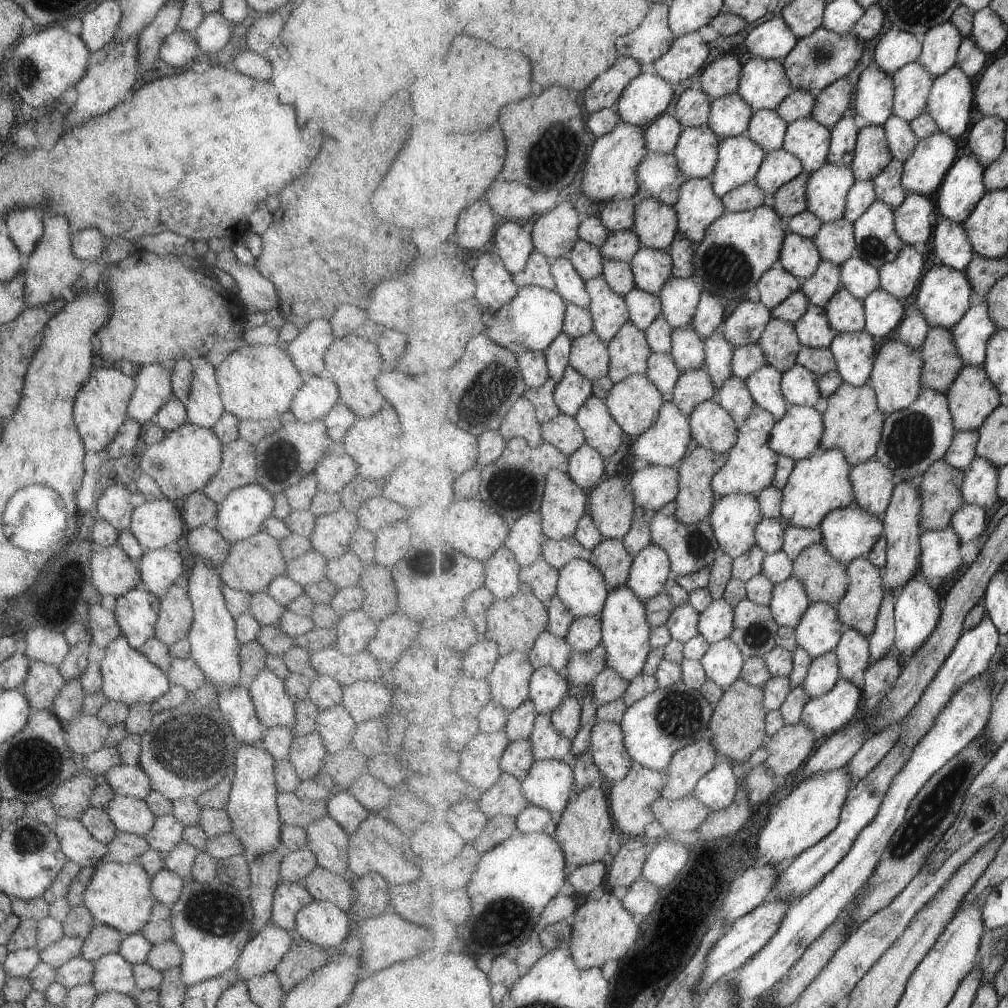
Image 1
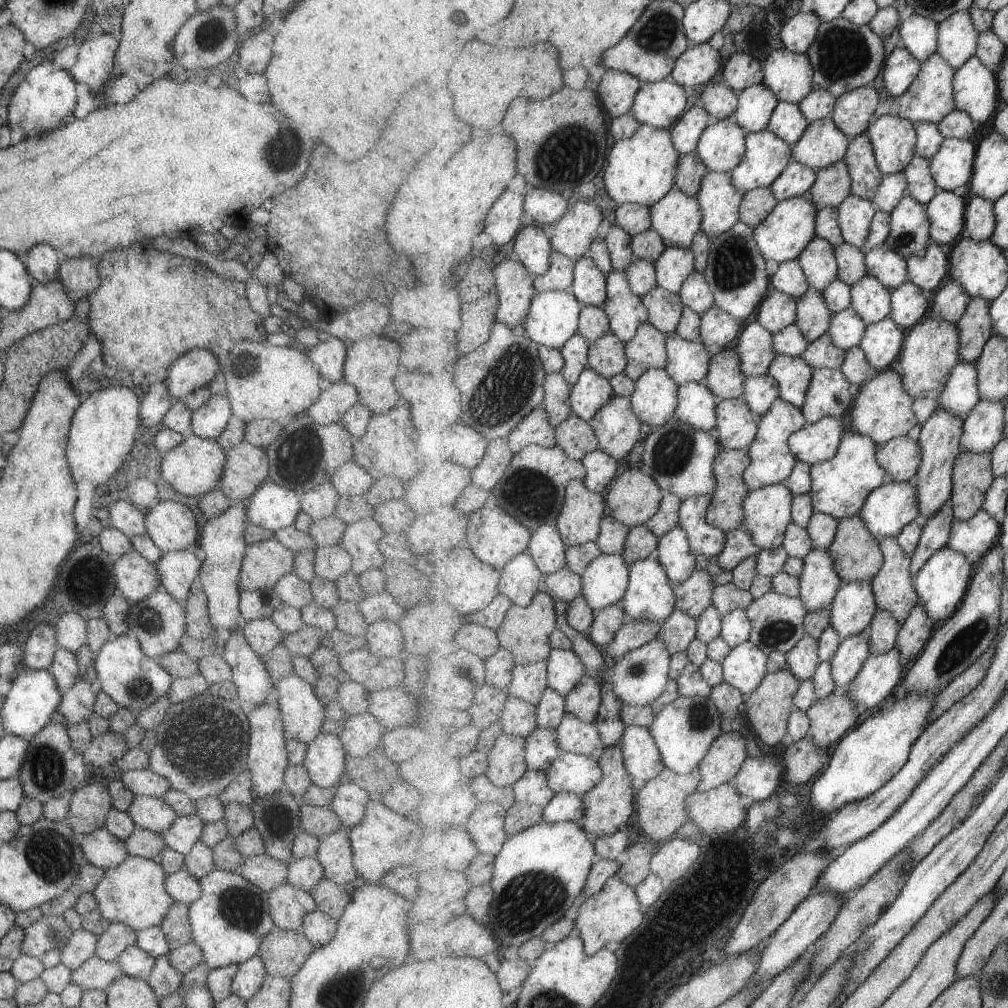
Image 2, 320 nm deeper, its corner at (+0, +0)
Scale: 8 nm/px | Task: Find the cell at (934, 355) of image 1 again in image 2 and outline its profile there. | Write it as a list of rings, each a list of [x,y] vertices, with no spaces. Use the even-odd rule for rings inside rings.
[[[973,297],[967,312],[957,323],[962,334],[962,360],[978,361],[987,342],[997,333],[990,313],[991,302],[983,297]]]

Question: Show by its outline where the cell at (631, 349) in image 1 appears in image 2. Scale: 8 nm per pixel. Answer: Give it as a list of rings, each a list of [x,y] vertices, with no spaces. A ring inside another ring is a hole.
[[[650,322],[641,326],[633,340],[626,343],[626,353],[628,365],[625,370],[634,381],[638,381],[648,370],[665,369],[669,362],[666,340],[668,335],[663,334],[656,326]]]

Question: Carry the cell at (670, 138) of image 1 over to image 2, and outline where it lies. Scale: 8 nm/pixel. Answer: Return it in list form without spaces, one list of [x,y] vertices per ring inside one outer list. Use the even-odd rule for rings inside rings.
[[[698,104],[683,113],[683,116],[670,128],[674,136],[674,145],[681,156],[697,152],[700,138],[711,125],[710,122],[708,110]]]

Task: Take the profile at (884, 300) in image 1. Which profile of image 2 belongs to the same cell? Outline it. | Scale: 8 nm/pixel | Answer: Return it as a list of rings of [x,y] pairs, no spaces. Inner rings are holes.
[[[909,280],[892,291],[892,305],[894,310],[891,317],[903,328],[910,330],[924,320],[923,316],[927,314],[931,300],[920,286]]]

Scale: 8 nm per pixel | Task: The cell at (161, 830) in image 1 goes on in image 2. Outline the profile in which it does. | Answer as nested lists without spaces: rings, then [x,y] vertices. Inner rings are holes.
[[[195,814],[178,816],[173,824],[160,834],[164,846],[184,855],[198,841],[204,824]]]

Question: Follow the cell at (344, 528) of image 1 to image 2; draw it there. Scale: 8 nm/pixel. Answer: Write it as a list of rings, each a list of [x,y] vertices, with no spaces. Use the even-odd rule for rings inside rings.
[[[359,520],[345,526],[339,546],[351,556],[351,572],[359,574],[365,568],[379,568],[385,558],[375,542],[381,538],[381,528],[375,520]]]

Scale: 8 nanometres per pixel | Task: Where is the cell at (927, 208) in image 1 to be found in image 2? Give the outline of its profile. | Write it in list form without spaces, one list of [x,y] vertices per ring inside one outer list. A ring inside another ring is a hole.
[[[943,191],[938,194],[929,204],[926,205],[928,215],[931,221],[931,236],[934,241],[947,244],[957,244],[958,239],[962,238],[966,228],[966,210],[969,198],[963,197],[956,191]]]

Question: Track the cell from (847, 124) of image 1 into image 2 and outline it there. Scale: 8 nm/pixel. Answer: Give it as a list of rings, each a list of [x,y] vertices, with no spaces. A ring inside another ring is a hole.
[[[868,134],[851,140],[845,160],[852,174],[853,194],[873,202],[886,174],[878,165],[874,144]]]

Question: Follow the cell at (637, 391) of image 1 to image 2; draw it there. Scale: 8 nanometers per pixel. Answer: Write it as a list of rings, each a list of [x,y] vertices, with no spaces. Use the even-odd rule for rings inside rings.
[[[666,369],[648,370],[637,381],[631,398],[642,422],[654,429],[673,419],[679,404],[679,387]]]

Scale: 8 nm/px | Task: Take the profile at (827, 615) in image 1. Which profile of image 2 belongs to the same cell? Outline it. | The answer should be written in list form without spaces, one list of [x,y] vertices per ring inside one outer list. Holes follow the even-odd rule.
[[[872,579],[843,582],[830,609],[830,624],[846,639],[869,630],[878,610]]]

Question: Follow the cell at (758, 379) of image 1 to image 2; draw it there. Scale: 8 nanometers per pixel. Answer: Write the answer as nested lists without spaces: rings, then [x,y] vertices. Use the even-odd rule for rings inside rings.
[[[777,355],[768,373],[779,383],[781,399],[798,407],[806,404],[814,368],[803,357]]]

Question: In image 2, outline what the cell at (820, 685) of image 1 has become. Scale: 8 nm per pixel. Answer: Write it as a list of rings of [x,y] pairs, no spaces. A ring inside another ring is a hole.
[[[869,630],[842,640],[838,652],[830,661],[838,689],[846,689],[858,677],[871,654],[873,652]]]

